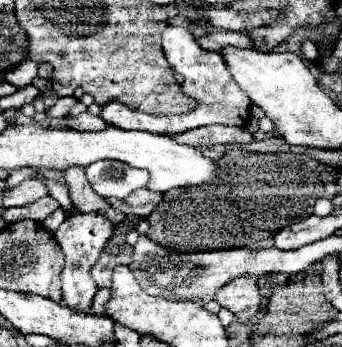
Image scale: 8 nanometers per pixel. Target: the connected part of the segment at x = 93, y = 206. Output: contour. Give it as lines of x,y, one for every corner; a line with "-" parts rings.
70,167
68,171
64,171
64,179
68,183
70,201
72,201
76,211
80,211
80,213
103,211
114,225
123,221
124,213
111,207
106,203
106,199
102,199
100,195
96,195
92,191
92,187
90,187
86,175
84,175
84,167

